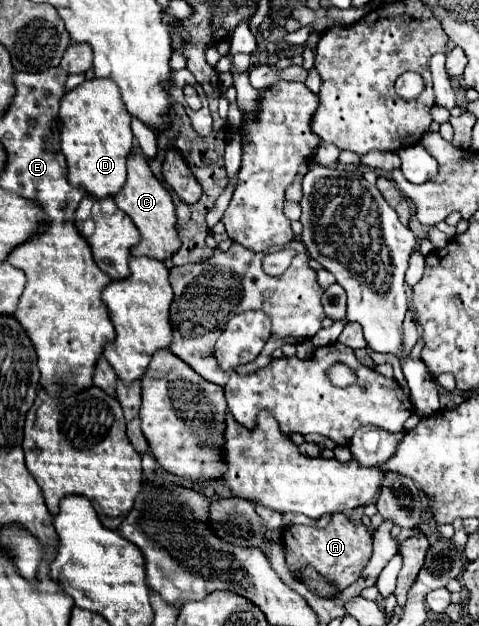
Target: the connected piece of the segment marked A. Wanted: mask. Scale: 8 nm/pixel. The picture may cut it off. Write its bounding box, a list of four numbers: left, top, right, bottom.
[283,513,372,591]

